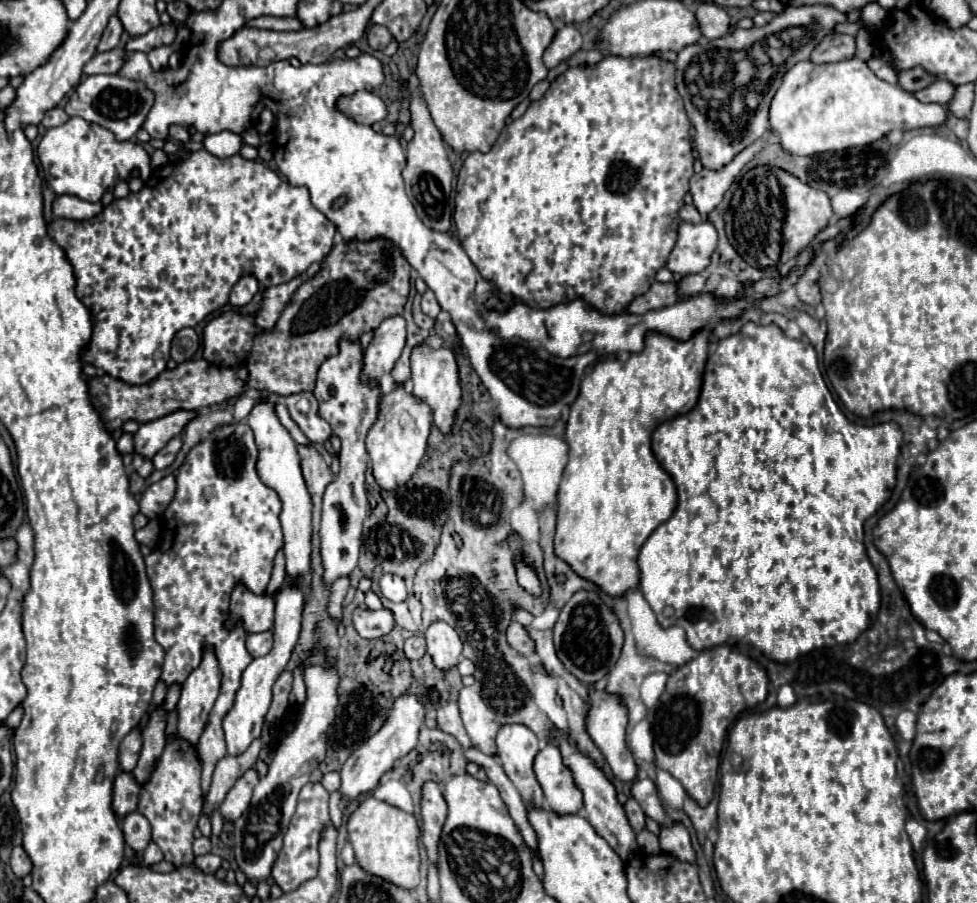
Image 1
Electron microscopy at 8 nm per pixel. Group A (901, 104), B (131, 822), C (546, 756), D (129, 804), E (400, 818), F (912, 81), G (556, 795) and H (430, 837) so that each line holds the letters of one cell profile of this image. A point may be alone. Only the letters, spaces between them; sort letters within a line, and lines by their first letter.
A
B
C G
D
E
F
H

